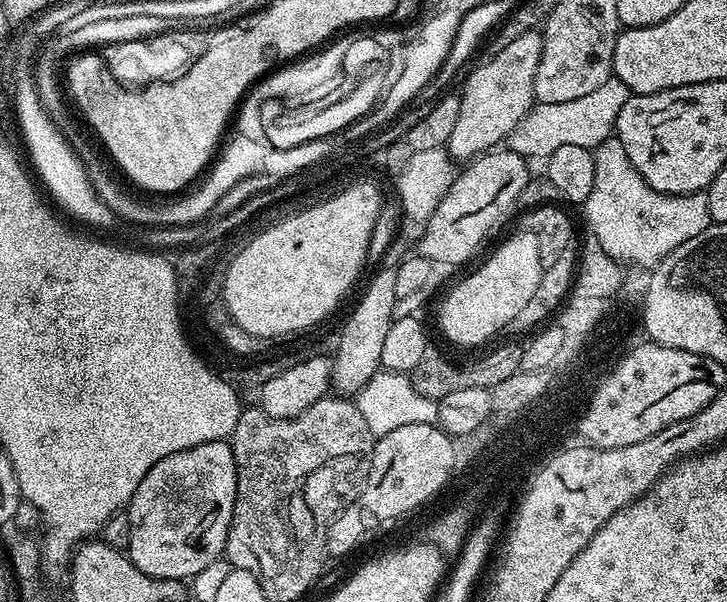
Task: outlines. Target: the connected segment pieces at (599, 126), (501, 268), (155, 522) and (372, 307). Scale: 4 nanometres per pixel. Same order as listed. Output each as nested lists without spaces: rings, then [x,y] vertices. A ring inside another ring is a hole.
[[[613,76],[598,86],[594,93],[586,94],[583,98],[562,103],[535,103],[519,127],[508,136],[507,147],[527,160],[546,160],[562,145],[586,146],[593,149],[605,138],[613,135],[621,107],[631,95],[626,84]]]
[[[530,230],[508,236],[465,280],[460,280],[440,304],[440,328],[452,344],[476,348],[491,336],[507,329],[518,310],[534,298],[542,278],[542,258],[538,254],[538,238]]]
[[[215,440],[214,442],[202,442],[198,446],[190,446],[190,450],[178,450],[150,466],[146,470],[146,478],[138,482],[138,490],[134,490],[132,501],[129,502],[126,509],[126,515],[130,522],[130,542],[126,549],[126,555],[142,570],[142,574],[153,576],[159,580],[182,580],[187,581],[189,578],[196,576],[202,570],[213,567],[217,563],[216,559],[221,559],[226,538],[230,530],[232,521],[232,511],[234,510],[234,498],[236,497],[236,463],[234,462],[234,450],[228,440]]]
[[[381,267],[376,277],[368,284],[368,289],[360,296],[356,309],[348,316],[344,329],[340,332],[340,341],[336,344],[336,356],[331,357],[332,362],[332,388],[341,397],[352,398],[357,392],[370,382],[375,372],[381,371],[380,359],[382,358],[382,346],[386,339],[386,333],[394,319],[392,311],[398,297],[394,294],[395,267]]]

